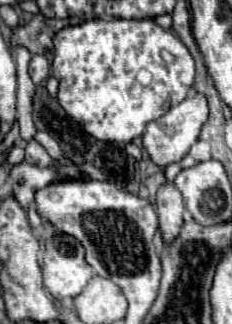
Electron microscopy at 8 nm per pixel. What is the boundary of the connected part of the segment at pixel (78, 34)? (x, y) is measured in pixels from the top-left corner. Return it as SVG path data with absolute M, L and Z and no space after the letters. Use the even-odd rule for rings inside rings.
M90 19L80 25L60 29L54 39L52 75L60 83L58 103L62 109L92 137L112 143L130 143L140 137L146 123L158 119L172 105L186 99L194 83L194 59L186 45L168 29L156 25L154 19ZM140 71L148 73L146 85L140 83Z

